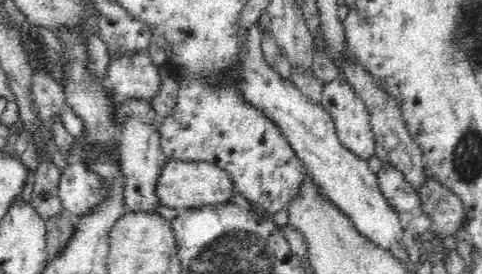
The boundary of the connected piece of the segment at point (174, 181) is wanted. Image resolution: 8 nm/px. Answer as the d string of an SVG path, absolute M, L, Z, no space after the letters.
M168 160L158 183L156 196L160 206L182 211L184 208L202 208L204 205L226 205L234 194L234 181L226 171L204 161Z

